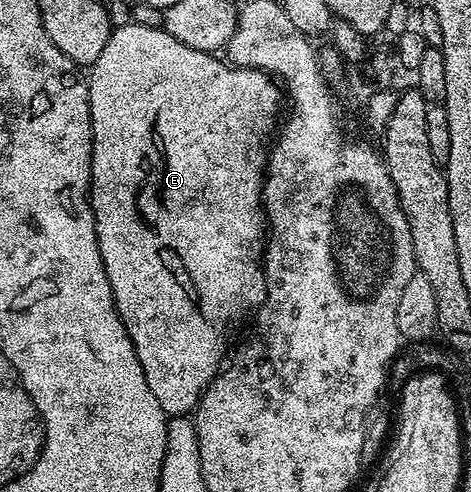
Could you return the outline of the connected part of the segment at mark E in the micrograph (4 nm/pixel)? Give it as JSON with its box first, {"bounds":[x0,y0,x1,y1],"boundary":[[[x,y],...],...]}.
{"bounds":[86,23,282,417],"boundary":[[[134,23],[121,24],[113,27],[112,37],[106,42],[102,54],[98,54],[96,61],[91,64],[89,72],[92,73],[87,73],[86,76],[92,119],[90,199],[96,223],[98,250],[102,254],[102,266],[106,270],[110,290],[114,294],[116,309],[134,342],[138,362],[142,362],[146,386],[150,386],[154,398],[158,398],[158,406],[162,406],[162,410],[167,412],[169,417],[188,416],[200,403],[200,395],[208,389],[212,379],[226,363],[226,357],[229,355],[228,343],[231,342],[232,335],[239,330],[240,323],[248,315],[249,319],[264,305],[264,299],[268,297],[268,283],[264,277],[264,177],[270,151],[268,143],[273,139],[281,119],[282,88],[269,73],[261,69],[238,68],[231,62],[225,62],[223,59],[220,61],[220,58],[210,52],[190,50],[190,46],[182,46],[178,38],[170,38],[170,34],[166,34],[163,28],[138,26]]]}

